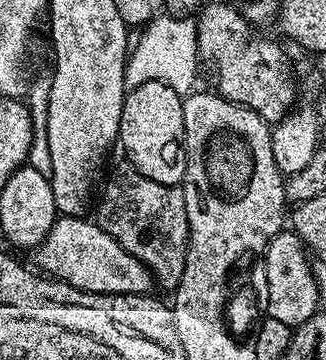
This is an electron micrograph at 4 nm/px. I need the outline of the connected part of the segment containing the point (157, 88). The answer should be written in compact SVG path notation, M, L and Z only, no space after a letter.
M147 82L128 90L123 103L119 145L129 156L128 164L147 179L164 185L181 185L185 179L182 94L161 82Z

